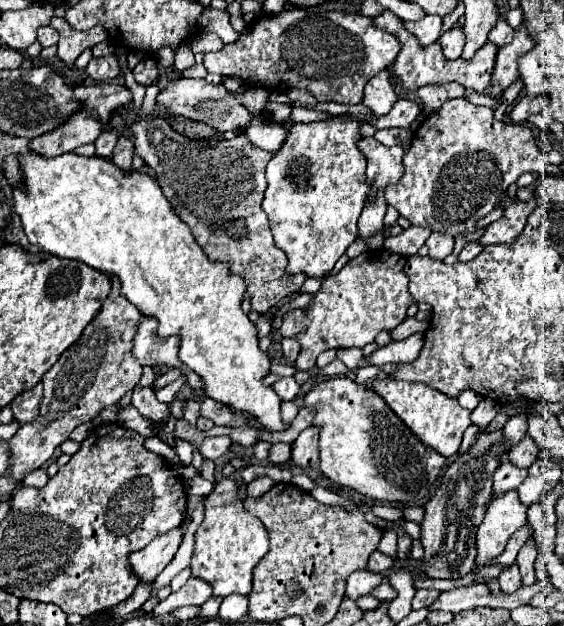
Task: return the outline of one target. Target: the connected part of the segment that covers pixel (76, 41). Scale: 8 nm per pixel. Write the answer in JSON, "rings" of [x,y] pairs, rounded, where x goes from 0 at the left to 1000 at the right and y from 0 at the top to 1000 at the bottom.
{"rings":[[[94,26],[94,32],[90,32],[87,42],[94,42],[94,45],[108,54],[108,64],[105,64],[105,70],[101,70],[101,73],[105,73],[101,89],[105,89],[112,99],[119,99],[119,102],[129,102],[133,93],[137,93],[147,80],[165,77],[168,70],[190,64],[186,45],[172,45],[172,42],[168,42],[168,45],[161,45],[161,48],[154,48],[154,51],[140,51],[140,48],[122,45],[122,38],[119,38],[115,29],[101,29],[101,26]]]}

